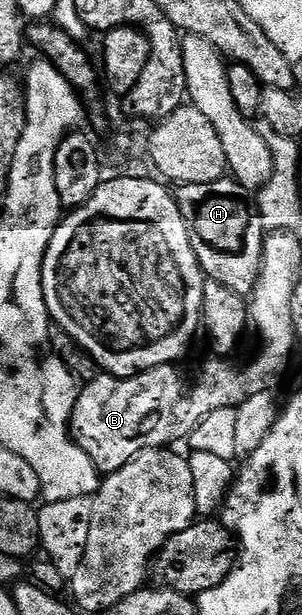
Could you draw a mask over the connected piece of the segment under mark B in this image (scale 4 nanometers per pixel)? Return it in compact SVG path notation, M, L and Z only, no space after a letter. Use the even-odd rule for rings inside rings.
M211 358L211 361L198 372L191 368L182 376L178 372L178 367L162 364L156 368L150 368L144 372L139 372L135 376L108 376L98 374L86 385L85 383L79 389L79 397L73 406L71 415L71 438L93 462L95 469L101 474L110 474L121 470L125 462L129 462L137 454L141 454L150 448L165 448L175 446L178 440L186 441L192 431L201 421L212 414L215 410L221 410L222 407L238 408L251 395L264 391L268 383L268 376L263 373L262 367L258 363L251 364L248 368L235 368L223 358ZM235 372L235 384L239 389L235 392L235 384L229 377Z

